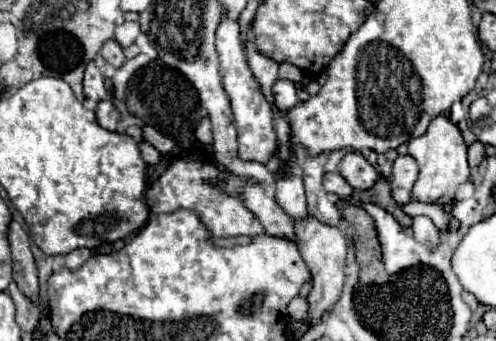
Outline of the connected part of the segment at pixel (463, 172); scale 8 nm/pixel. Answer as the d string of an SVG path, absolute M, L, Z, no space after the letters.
M436 116L422 136L412 138L408 142L408 152L418 162L418 168L420 168L418 180L412 190L412 200L434 202L440 206L454 202L454 194L458 186L464 184L470 176L470 168L466 162L466 144L456 124L452 124L450 118L446 116Z

